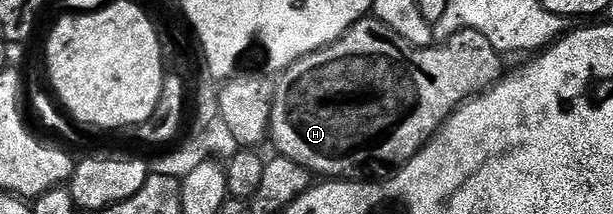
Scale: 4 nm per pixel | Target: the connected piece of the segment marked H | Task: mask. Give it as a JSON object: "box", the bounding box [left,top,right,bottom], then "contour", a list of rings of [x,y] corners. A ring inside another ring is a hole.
{"box":[270,17,505,181],"contour":[[[368,17],[360,23],[354,23],[342,37],[330,43],[328,47],[309,53],[298,59],[293,65],[289,65],[287,70],[278,76],[275,83],[275,96],[271,99],[270,146],[275,146],[274,150],[289,161],[297,161],[297,165],[304,167],[312,176],[326,177],[331,181],[358,180],[360,177],[366,176],[363,175],[366,171],[377,170],[379,163],[383,167],[395,169],[409,162],[442,129],[447,118],[461,104],[466,103],[472,95],[486,91],[494,83],[499,82],[505,74],[504,56],[495,50],[495,46],[489,41],[489,37],[485,37],[485,33],[477,33],[477,29],[462,27],[457,33],[450,35],[448,39],[436,42],[434,44],[436,47],[419,47],[416,51],[414,45],[409,40],[402,39],[401,36],[402,34],[399,31],[387,28],[382,21]]]}

